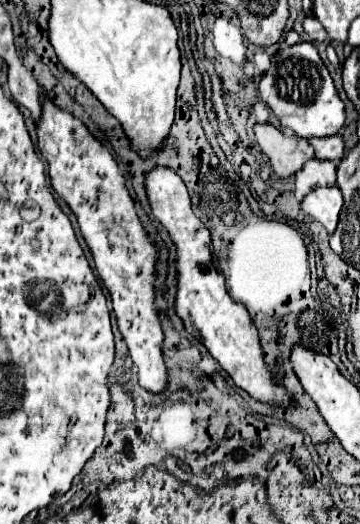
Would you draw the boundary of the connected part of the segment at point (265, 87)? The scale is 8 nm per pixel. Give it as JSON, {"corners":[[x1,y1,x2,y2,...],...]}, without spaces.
{"corners":[[296,43,292,47,282,47,274,55,270,71,264,73,258,85,258,93,260,99,280,119,282,127,292,129,300,137,330,137,338,135,344,127,344,103,338,97,334,81,312,43]]}

